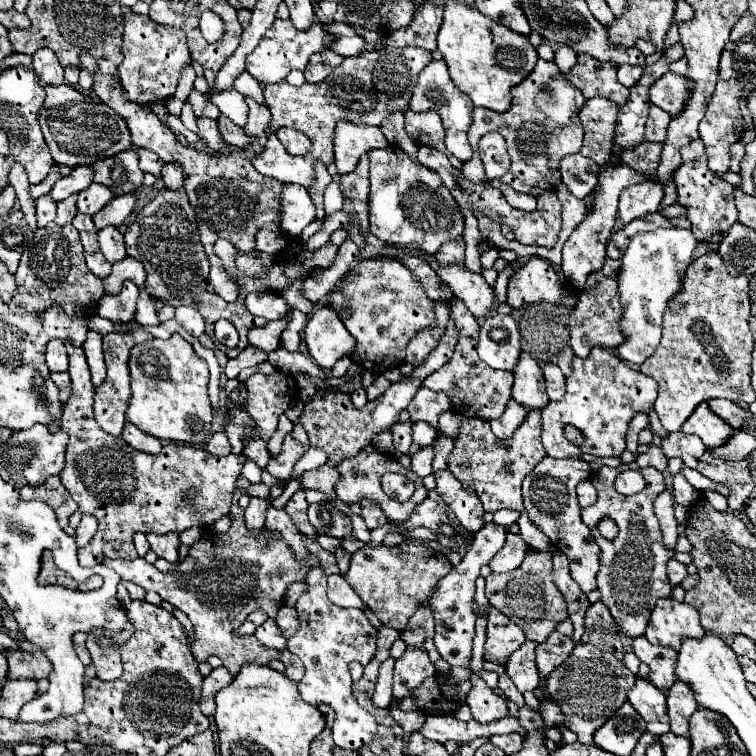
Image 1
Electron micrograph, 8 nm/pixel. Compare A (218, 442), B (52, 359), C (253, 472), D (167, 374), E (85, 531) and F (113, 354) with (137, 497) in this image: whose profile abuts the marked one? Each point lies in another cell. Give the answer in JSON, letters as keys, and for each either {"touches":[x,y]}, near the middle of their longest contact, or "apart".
{"A":{"touches":[215,454]},"B":{"touches":[68,355]},"C":{"touches":[243,464]},"D":{"touches":[187,443]},"E":{"touches":[96,528]},"F":{"touches":[97,421]}}

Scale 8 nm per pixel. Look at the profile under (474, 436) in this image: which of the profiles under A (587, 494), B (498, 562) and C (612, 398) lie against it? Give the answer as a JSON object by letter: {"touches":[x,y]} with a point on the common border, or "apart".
{"A":"apart","B":"apart","C":{"touches":[541,433]}}

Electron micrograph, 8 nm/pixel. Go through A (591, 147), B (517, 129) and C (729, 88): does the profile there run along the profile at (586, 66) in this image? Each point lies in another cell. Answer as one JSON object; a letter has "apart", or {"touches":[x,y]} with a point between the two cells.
{"A":{"touches":[605,98]},"B":{"touches":[575,86]},"C":"apart"}

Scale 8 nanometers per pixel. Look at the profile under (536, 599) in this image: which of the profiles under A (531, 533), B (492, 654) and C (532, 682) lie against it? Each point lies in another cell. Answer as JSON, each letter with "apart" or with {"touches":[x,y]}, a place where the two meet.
{"A":{"touches":[539,550]},"B":{"touches":[512,619]},"C":{"touches":[533,640]}}

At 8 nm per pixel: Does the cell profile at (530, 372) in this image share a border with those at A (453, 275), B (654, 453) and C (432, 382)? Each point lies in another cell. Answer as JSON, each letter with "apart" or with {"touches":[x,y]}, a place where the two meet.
{"A":"apart","B":"apart","C":{"touches":[512,384]}}

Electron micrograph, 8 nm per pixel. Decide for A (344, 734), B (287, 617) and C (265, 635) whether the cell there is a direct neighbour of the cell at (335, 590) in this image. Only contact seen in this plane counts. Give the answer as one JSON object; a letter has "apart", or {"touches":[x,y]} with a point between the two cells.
{"A":{"touches":[334,602]},"B":"apart","C":"apart"}

